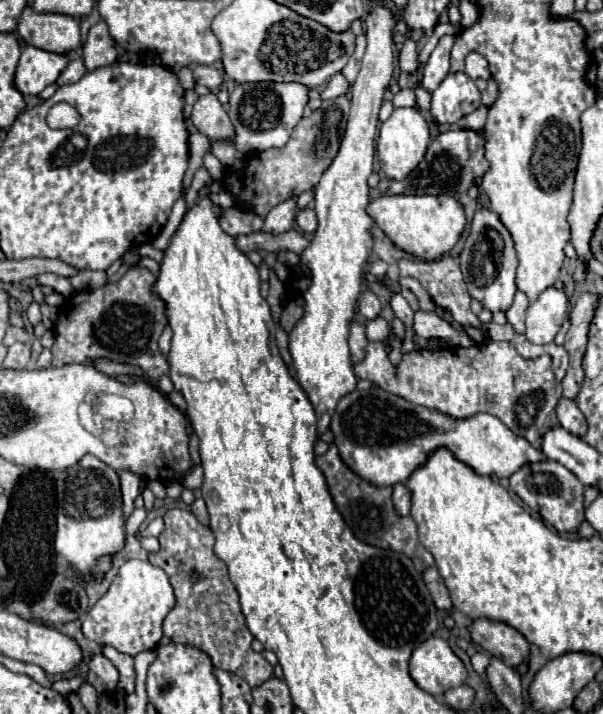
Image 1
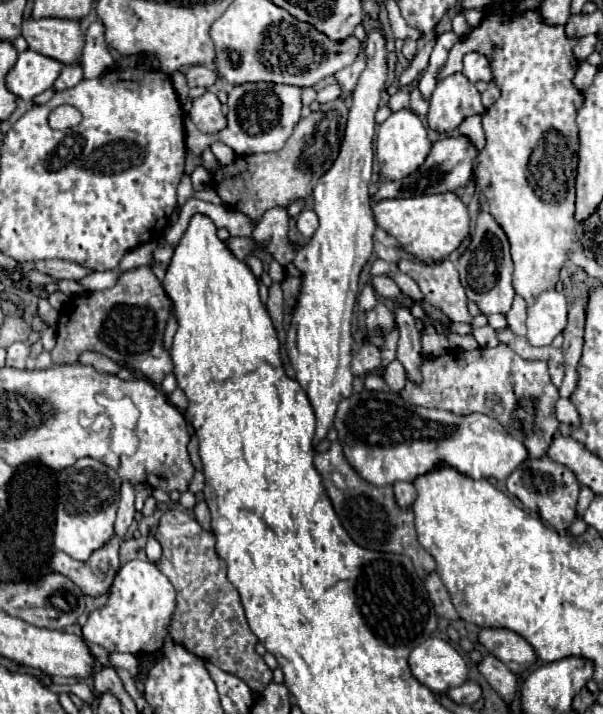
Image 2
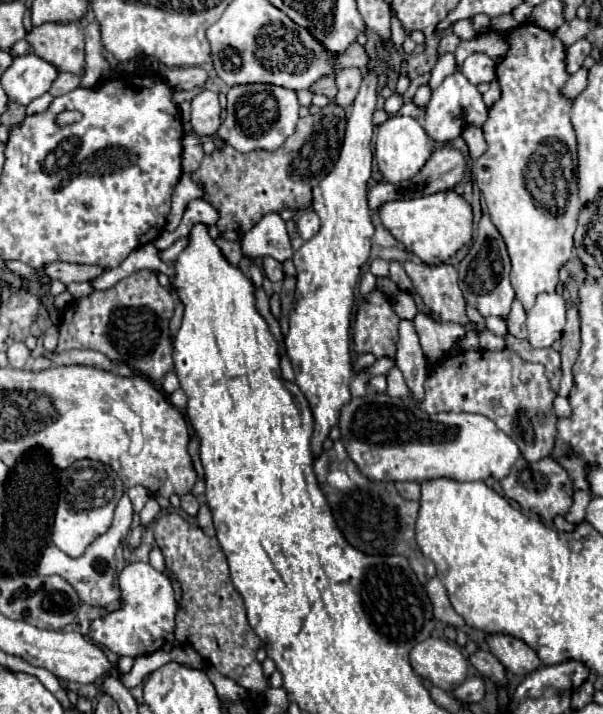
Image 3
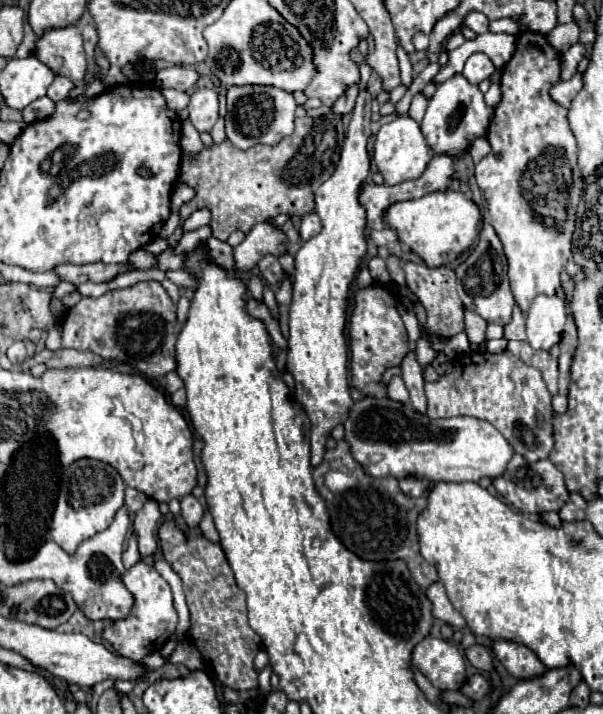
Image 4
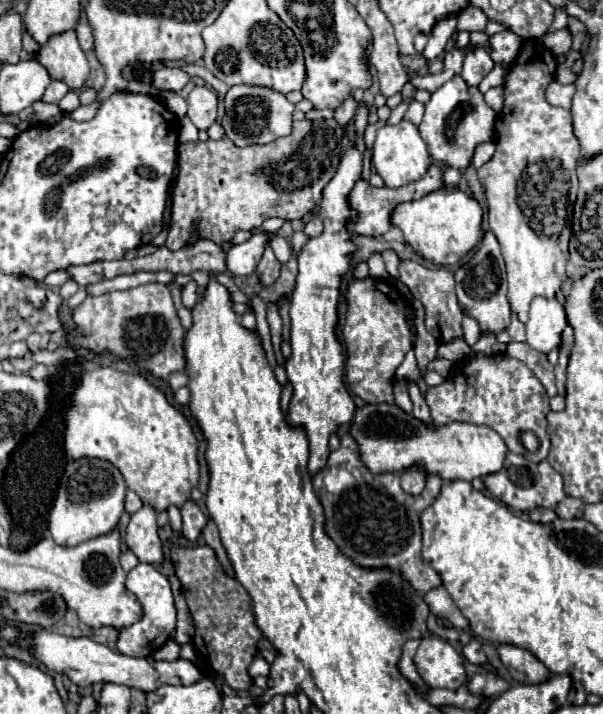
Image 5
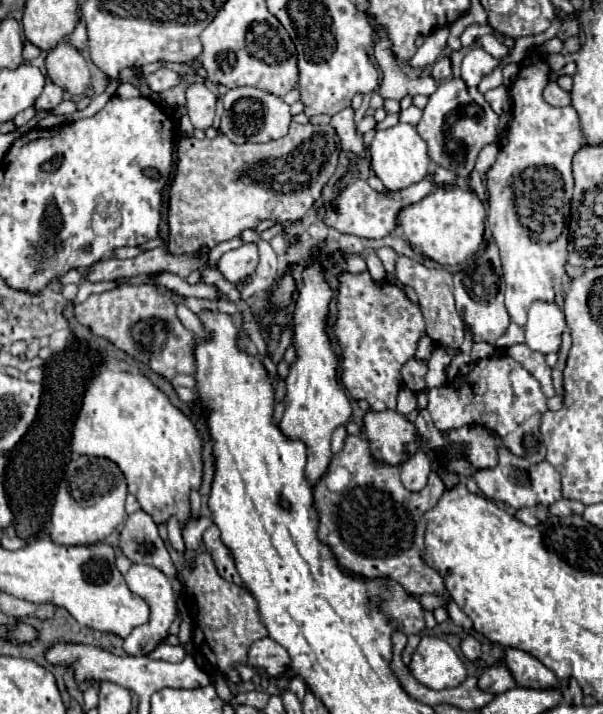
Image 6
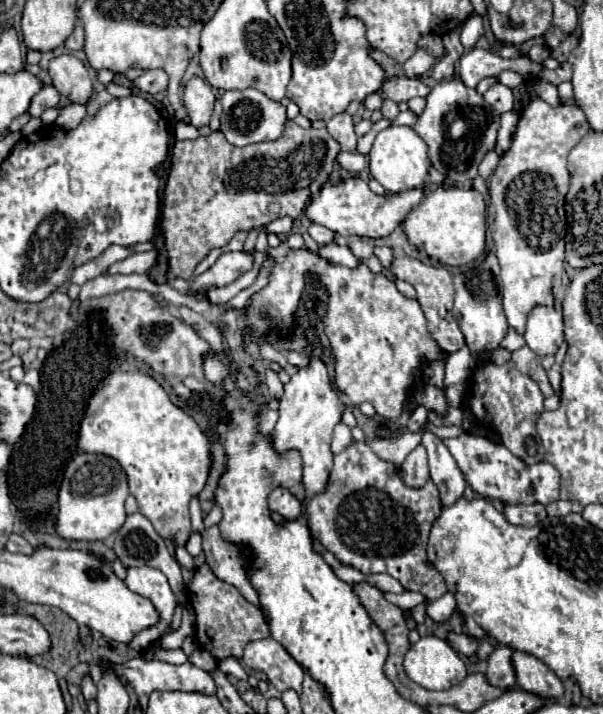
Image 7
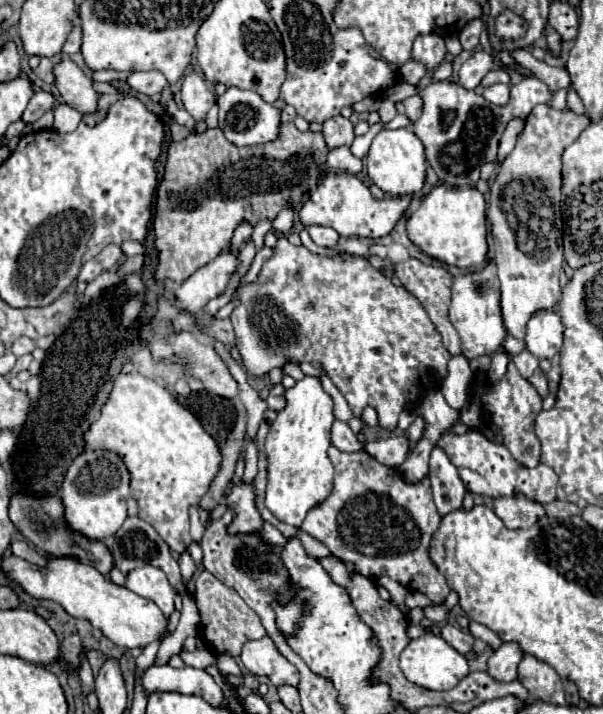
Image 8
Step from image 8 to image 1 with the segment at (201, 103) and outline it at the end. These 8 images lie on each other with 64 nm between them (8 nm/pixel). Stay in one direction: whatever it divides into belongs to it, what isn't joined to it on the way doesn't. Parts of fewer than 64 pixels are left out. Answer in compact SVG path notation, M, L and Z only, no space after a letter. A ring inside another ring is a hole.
M206 94L196 100L190 120L198 132L206 134L210 140L228 140L234 134L232 122L214 94Z

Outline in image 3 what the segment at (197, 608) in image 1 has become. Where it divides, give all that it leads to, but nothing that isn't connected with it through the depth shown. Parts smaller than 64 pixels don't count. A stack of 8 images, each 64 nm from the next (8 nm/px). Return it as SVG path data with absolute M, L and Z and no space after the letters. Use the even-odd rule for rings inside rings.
M168 512L160 520L156 520L154 536L156 536L156 542L162 550L162 554L164 554L170 576L176 578L182 584L182 590L184 590L182 608L176 614L176 640L180 644L190 644L208 664L216 666L216 670L220 670L220 674L236 680L236 684L244 686L248 692L266 690L268 680L262 674L262 664L256 660L256 652L260 648L260 638L256 636L256 632L250 628L250 624L246 620L244 600L242 600L240 592L232 586L228 562L226 562L226 556L224 556L218 540L206 536L200 528L192 526L178 512Z

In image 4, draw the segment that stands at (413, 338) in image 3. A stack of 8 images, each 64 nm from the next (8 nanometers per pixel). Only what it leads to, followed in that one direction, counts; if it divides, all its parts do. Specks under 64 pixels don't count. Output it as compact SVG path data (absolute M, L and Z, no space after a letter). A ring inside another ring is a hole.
M414 352L406 354L406 358L402 360L400 368L402 368L402 378L404 378L404 384L406 384L408 392L410 392L410 400L412 400L414 410L420 412L420 414L424 414L424 412L426 412L424 378L422 378L420 364L416 362L416 354L414 354Z

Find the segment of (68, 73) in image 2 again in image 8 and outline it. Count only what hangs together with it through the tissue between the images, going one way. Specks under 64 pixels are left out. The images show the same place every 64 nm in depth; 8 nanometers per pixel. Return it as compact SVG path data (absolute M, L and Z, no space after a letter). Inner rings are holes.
M36 92L36 94L30 98L30 102L28 102L28 106L26 106L24 114L22 114L22 120L24 120L26 124L32 124L32 122L36 122L44 112L52 110L52 106L54 106L54 96L52 96L50 92Z

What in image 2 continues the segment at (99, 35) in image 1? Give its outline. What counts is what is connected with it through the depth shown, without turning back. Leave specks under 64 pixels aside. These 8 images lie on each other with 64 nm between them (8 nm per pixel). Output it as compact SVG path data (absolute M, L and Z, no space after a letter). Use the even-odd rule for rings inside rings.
M96 20L86 30L86 46L82 54L84 78L98 78L100 74L104 74L104 70L112 70L112 68L114 68L114 60L104 40L104 26L100 20Z

